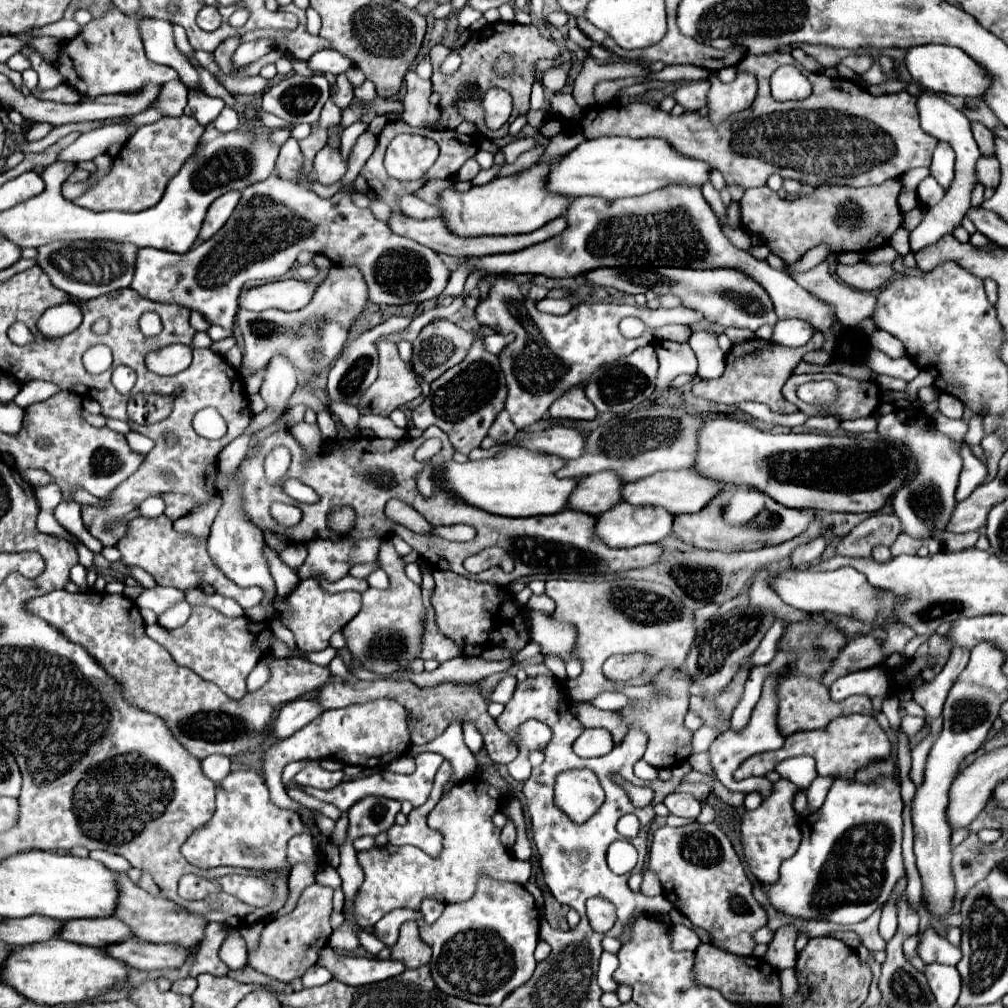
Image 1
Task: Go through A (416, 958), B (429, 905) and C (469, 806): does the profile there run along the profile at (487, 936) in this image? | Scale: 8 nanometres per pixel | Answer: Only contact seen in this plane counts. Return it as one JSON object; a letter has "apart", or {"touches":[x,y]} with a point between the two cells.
{"A":{"touches":[424,941]},"B":{"touches":[436,919]},"C":{"touches":[478,883]}}

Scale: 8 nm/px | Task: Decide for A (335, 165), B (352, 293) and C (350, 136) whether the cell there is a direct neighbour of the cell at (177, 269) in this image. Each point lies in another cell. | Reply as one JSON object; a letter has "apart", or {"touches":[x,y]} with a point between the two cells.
{"A":{"touches":[346,171]},"B":{"touches":[359,273]},"C":{"touches":[354,143]}}

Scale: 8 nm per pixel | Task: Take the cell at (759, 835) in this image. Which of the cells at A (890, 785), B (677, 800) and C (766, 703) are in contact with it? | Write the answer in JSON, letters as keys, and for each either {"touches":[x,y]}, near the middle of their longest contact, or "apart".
{"A":{"touches":[780,866]},"B":"apart","C":{"touches":[770,792]}}

